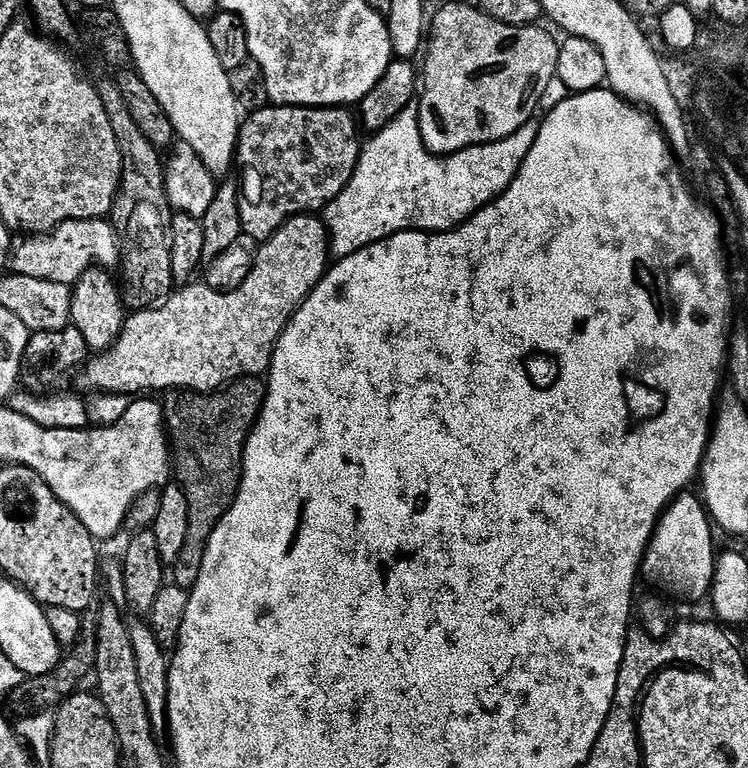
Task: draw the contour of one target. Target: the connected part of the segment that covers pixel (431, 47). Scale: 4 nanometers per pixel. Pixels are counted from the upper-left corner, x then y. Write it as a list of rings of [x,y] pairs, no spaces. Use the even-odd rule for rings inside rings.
[[[448,4],[437,16],[433,15],[430,20],[430,39],[426,44],[426,56],[428,61],[422,64],[422,91],[418,96],[420,105],[420,129],[422,130],[422,142],[436,156],[449,156],[455,152],[461,152],[467,148],[473,148],[479,144],[489,144],[498,142],[502,138],[510,138],[523,126],[526,121],[533,119],[537,115],[536,107],[540,104],[540,99],[548,92],[552,80],[557,79],[556,67],[558,66],[558,54],[560,44],[548,32],[543,32],[543,27],[533,26],[530,28],[519,28],[518,26],[506,26],[504,22],[498,22],[490,18],[479,7],[471,8],[468,4]]]

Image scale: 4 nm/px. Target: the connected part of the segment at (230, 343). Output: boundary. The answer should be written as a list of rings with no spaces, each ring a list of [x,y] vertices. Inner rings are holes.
[[[309,214],[306,216],[296,216],[293,220],[287,220],[278,232],[271,236],[269,240],[263,241],[257,247],[256,261],[242,286],[233,292],[219,292],[209,288],[207,283],[193,282],[187,287],[181,287],[173,291],[167,300],[159,306],[148,306],[145,312],[136,312],[127,317],[124,321],[124,329],[120,331],[119,338],[113,342],[112,347],[107,348],[105,352],[93,355],[87,361],[84,372],[84,384],[89,388],[88,392],[92,394],[112,393],[135,397],[137,394],[156,394],[152,392],[163,393],[165,390],[187,390],[190,392],[214,392],[217,388],[223,388],[232,383],[233,380],[239,380],[246,376],[263,377],[272,367],[272,355],[276,349],[276,343],[280,340],[280,335],[284,333],[288,326],[288,321],[292,315],[300,309],[305,298],[309,296],[318,286],[318,282],[324,277],[326,269],[330,264],[330,249],[328,247],[328,227],[324,225],[323,219],[319,215]]]

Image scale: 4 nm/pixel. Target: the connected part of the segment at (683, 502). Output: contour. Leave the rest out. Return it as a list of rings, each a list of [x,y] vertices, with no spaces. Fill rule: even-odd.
[[[683,492],[665,508],[660,521],[652,533],[652,540],[644,552],[641,564],[641,577],[647,579],[654,587],[669,597],[676,597],[690,602],[696,602],[711,593],[714,570],[716,569],[716,549],[712,538],[714,526],[711,517],[704,507],[703,501],[692,492]]]

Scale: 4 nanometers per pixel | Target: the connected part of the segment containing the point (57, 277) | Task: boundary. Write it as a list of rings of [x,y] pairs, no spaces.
[[[107,219],[71,220],[53,232],[28,234],[15,245],[10,268],[17,276],[38,278],[41,282],[74,285],[91,268],[112,270],[121,263],[122,241]]]

